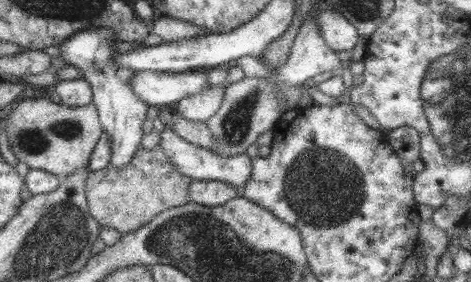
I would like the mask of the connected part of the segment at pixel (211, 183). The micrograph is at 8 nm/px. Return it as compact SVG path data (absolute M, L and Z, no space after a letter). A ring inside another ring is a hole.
M191 180L188 186L189 201L214 207L240 195L233 185L216 180Z

